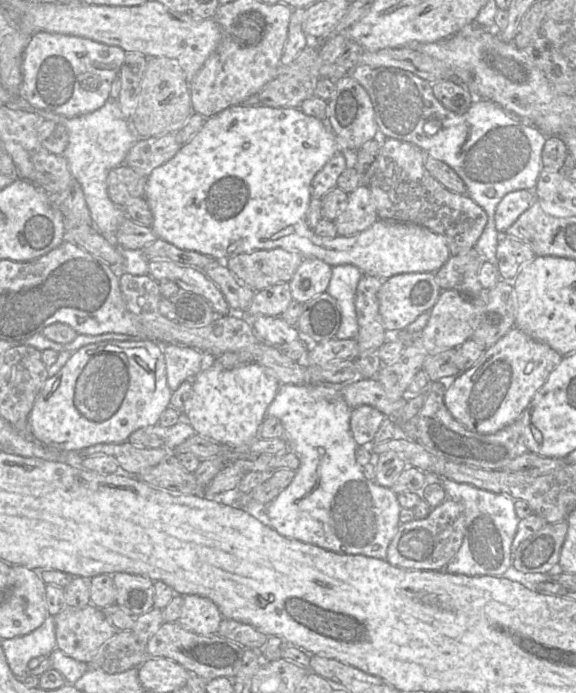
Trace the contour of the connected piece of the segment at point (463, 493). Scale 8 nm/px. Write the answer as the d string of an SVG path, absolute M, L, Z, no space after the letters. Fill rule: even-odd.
M432 471L425 474L426 484L440 483L447 493L447 498L462 504L465 511L466 530L462 545L444 571L469 576L502 576L512 565L511 544L520 521L514 508L515 500L508 495L440 477Z

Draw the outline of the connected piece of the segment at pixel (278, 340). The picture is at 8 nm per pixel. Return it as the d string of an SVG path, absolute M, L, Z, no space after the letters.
M259 315L251 320L256 335L272 345L281 345L300 339L296 326L287 324L281 316Z

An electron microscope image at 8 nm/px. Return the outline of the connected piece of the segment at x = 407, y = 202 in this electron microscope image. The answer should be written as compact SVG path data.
M387 138L383 141L369 189L379 219L413 223L445 237L450 255L475 247L487 223L487 214L467 194L445 188L424 167L424 153L417 145Z

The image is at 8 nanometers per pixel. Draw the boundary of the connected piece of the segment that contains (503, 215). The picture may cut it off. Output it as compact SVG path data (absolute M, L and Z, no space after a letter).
M535 188L516 190L506 194L495 210L494 221L498 232L505 234L506 230L532 206L535 200Z

